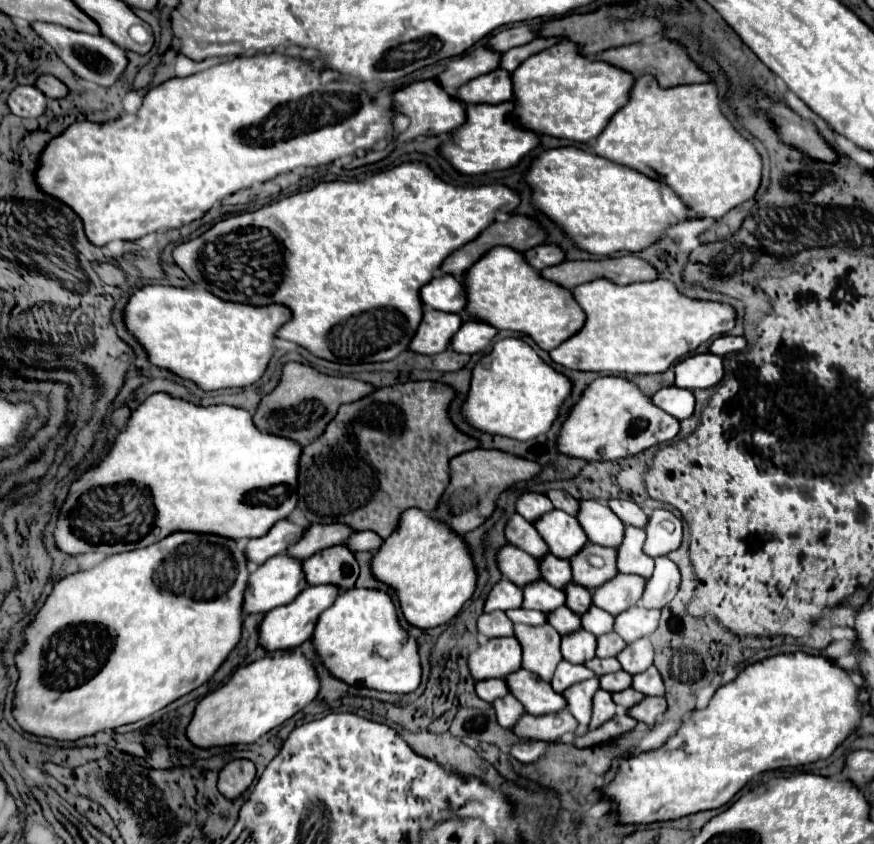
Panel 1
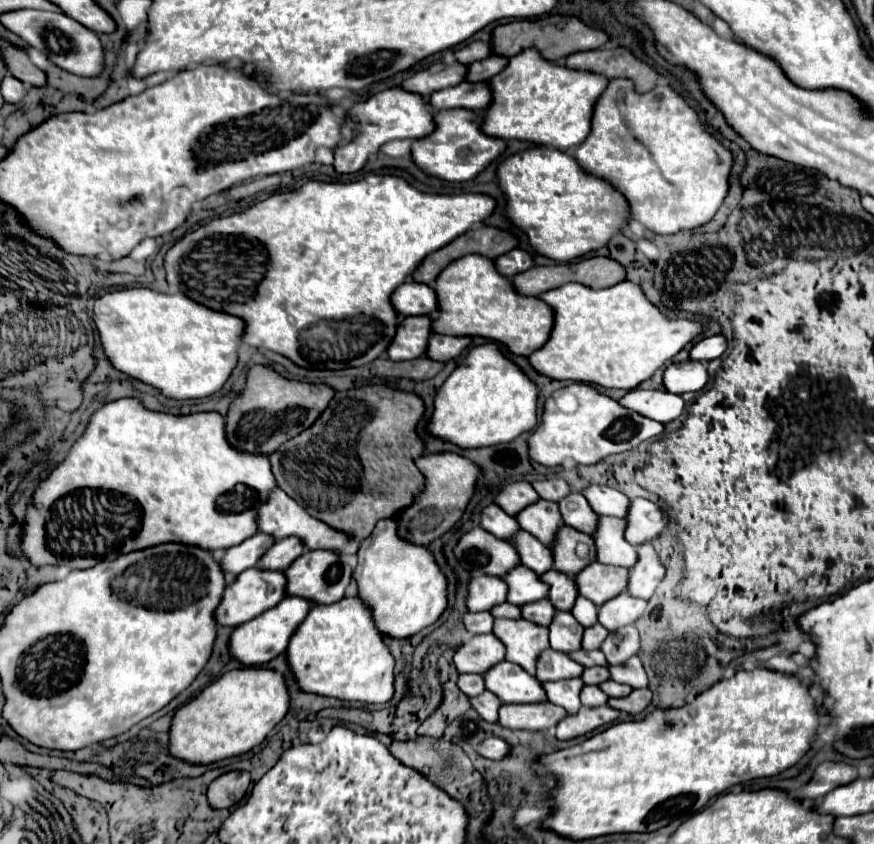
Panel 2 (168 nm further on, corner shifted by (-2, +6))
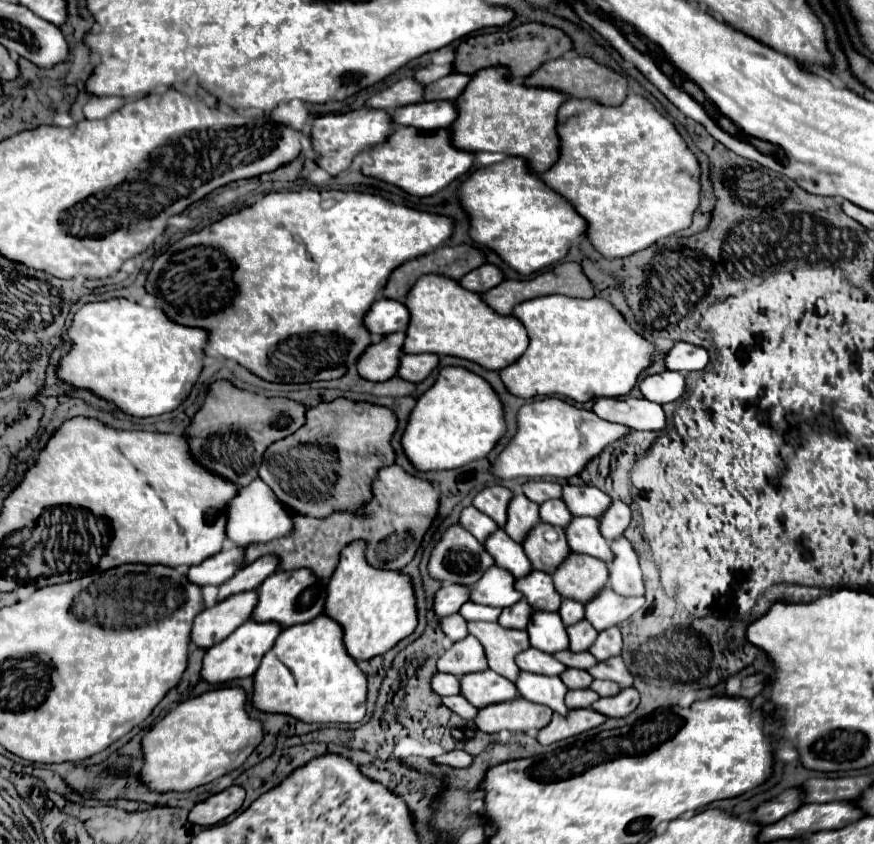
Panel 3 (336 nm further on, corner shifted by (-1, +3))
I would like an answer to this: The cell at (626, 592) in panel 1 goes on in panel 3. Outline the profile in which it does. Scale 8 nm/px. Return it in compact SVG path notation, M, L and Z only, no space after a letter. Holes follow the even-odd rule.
M573 553L555 569L553 585L555 591L565 599L587 603L607 581L607 567L595 557Z

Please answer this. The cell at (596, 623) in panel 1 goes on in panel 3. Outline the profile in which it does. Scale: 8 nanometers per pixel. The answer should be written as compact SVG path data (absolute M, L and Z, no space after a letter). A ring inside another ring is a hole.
M563 599L559 615L561 615L561 621L565 625L573 625L573 623L583 619L583 603L573 601L573 599Z

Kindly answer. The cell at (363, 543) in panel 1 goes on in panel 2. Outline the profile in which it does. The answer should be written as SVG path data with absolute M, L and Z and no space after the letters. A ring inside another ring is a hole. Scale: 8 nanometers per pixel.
M274 490L270 494L268 502L260 508L258 528L260 528L260 532L272 534L276 540L286 538L286 536L298 536L310 550L328 548L328 550L336 550L340 554L356 554L356 550L360 548L356 538L352 538L348 532L338 532L338 530L332 530L332 526L324 526L324 522L312 518L300 504L296 504L290 496L286 496L284 490Z

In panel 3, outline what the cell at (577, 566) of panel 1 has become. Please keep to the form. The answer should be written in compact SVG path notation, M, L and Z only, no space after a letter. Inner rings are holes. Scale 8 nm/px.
M537 523L521 545L531 561L531 567L543 573L553 573L571 551L565 539L565 531L547 523Z

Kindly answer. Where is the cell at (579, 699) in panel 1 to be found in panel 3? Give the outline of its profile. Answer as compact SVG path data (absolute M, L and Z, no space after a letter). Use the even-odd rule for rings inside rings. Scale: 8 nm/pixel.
M521 671L515 685L523 699L527 699L531 703L547 705L549 709L553 709L559 715L567 715L569 709L563 703L567 687L559 677L547 677L547 675Z

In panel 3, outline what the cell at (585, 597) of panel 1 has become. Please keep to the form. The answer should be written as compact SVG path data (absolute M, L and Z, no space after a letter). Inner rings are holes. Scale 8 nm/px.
M533 571L527 577L515 581L515 589L523 593L533 611L557 611L561 605L561 595L555 591L551 575L543 571Z

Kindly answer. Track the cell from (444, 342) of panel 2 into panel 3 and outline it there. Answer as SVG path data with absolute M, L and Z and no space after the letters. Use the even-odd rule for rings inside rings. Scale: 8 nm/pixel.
M425 353L425 355L403 355L399 359L399 373L397 377L403 377L411 383L421 383L439 363L437 355Z

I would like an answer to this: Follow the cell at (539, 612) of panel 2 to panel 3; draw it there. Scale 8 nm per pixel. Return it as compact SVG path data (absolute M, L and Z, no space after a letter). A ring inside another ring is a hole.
M521 599L515 605L511 605L511 607L507 607L507 609L501 611L499 625L507 627L507 629L525 629L527 623L529 623L529 619L531 619L531 613L533 611L527 605L527 601Z

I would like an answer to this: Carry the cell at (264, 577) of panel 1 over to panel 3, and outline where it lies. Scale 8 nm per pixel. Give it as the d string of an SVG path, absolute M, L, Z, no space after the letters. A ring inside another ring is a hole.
M247 591L231 595L213 607L205 607L199 617L195 617L195 625L191 627L191 643L199 649L209 649L215 643L221 643L251 617L255 603L257 593Z

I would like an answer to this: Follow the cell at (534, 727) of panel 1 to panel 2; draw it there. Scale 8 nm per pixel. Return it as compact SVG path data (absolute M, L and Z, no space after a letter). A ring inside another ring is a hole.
M540 702L540 704L502 704L498 722L510 730L550 730L560 720L564 720L568 712L556 704Z

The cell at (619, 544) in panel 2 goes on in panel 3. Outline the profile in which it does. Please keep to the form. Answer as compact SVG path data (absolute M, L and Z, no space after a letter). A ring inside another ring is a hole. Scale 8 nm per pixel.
M573 517L571 525L565 527L565 533L567 543L575 553L585 553L611 563L613 553L609 549L609 541L599 533L599 521L595 517Z

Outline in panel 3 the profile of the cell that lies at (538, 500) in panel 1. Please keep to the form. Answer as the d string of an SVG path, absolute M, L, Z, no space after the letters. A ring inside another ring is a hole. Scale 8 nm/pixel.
M493 485L493 487L487 487L481 493L477 493L477 497L473 499L473 507L479 509L481 513L485 513L487 517L491 517L493 521L497 521L499 527L503 527L507 521L507 505L509 505L511 497L513 497L513 493L507 487Z

